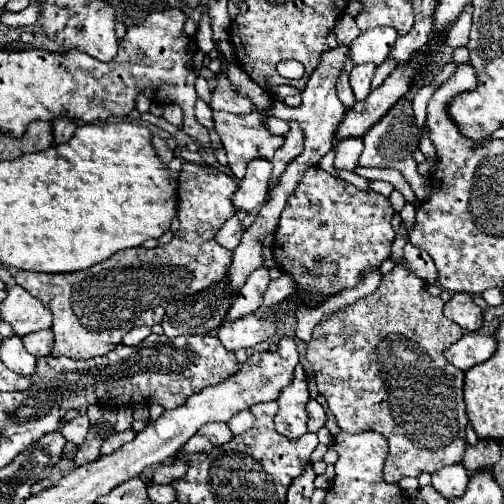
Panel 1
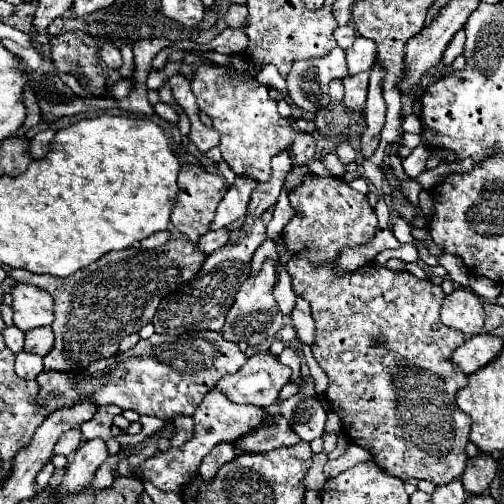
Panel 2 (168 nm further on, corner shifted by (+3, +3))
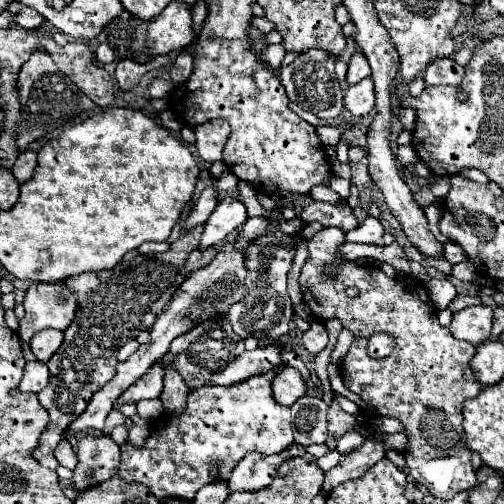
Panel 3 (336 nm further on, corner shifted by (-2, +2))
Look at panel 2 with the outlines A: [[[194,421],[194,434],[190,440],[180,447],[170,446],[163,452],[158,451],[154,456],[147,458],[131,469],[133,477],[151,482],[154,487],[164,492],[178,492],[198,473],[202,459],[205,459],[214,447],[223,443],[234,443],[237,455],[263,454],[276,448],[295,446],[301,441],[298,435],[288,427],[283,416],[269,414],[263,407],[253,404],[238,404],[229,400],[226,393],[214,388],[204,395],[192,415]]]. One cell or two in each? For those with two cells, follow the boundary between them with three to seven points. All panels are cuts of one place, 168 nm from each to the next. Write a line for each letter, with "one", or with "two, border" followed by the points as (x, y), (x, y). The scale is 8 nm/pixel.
A: two, border (274, 416), (273, 421), (268, 425), (244, 435), (235, 443)

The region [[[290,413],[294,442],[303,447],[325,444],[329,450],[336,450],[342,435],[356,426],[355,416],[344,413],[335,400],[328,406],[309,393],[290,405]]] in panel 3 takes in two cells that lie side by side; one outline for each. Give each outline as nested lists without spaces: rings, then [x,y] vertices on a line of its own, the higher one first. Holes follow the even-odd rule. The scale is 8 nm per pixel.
[[[309,393],[290,405],[294,442],[303,447],[324,444],[328,437],[327,412],[325,401]]]
[[[335,400],[328,406],[327,418],[328,437],[324,444],[327,445],[329,450],[336,450],[342,435],[353,430],[356,426],[356,418],[355,416],[348,415],[348,413],[344,413]]]

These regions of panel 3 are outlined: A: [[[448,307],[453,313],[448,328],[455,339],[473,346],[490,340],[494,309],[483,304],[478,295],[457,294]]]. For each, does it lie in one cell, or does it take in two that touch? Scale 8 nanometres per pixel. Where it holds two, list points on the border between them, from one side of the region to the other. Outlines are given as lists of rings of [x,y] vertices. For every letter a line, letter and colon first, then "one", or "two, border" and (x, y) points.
A: two, border (482, 304), (471, 304), (453, 313)

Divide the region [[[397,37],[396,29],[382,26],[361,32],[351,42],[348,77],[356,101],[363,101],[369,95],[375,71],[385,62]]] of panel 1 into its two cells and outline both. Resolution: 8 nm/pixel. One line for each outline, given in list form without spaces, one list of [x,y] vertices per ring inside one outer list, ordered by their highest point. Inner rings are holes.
[[[389,26],[361,32],[350,44],[350,65],[364,65],[365,63],[381,65],[394,47],[397,37],[396,29]]]
[[[365,63],[364,65],[354,65],[348,69],[348,77],[356,101],[363,101],[372,90],[371,81],[374,77],[378,65]]]

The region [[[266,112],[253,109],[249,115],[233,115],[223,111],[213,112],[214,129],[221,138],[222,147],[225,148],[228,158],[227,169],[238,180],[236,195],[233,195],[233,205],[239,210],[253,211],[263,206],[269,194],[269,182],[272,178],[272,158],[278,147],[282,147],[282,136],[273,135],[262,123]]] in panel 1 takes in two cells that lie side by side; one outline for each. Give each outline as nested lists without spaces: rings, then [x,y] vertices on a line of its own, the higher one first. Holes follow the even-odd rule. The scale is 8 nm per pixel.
[[[253,109],[253,112],[249,113],[249,115],[233,115],[223,111],[213,112],[214,129],[221,138],[222,147],[225,148],[227,153],[227,169],[236,180],[244,177],[249,161],[256,158],[272,160],[278,147],[282,147],[284,142],[283,137],[269,133],[265,124],[262,123],[262,119],[265,116],[266,112],[258,109]]]
[[[256,158],[249,161],[244,177],[238,180],[237,193],[233,195],[233,205],[237,212],[250,212],[264,205],[270,190],[272,172],[272,160]]]

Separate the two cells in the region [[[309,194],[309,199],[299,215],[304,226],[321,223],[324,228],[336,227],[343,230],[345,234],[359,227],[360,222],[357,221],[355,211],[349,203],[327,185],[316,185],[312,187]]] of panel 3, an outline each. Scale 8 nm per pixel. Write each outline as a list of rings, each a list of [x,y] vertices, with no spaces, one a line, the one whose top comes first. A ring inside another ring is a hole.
[[[316,185],[310,190],[308,198],[313,198],[315,201],[323,201],[324,203],[341,203],[342,197],[339,197],[338,193],[335,193],[333,189],[327,185]]]
[[[309,198],[301,209],[299,219],[303,221],[304,226],[311,225],[311,223],[321,223],[324,228],[336,227],[343,230],[345,234],[360,225],[355,217],[355,211],[346,200],[341,203],[324,203]]]

